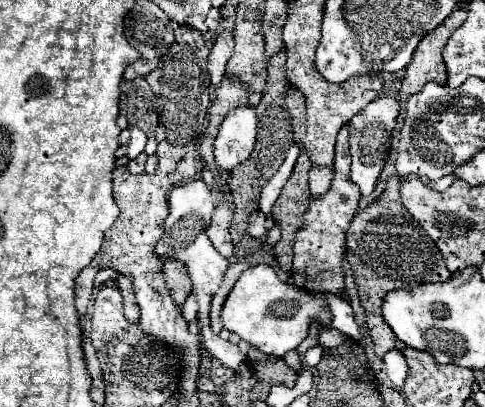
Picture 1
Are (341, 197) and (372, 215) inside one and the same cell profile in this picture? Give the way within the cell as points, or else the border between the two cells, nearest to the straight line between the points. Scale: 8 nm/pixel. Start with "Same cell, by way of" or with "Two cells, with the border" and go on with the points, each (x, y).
Two cells, with the border (346, 253), (346, 233), (348, 227), (350, 226), (350, 223), (352, 222), (352, 219), (354, 219), (354, 217), (359, 213), (360, 208)

